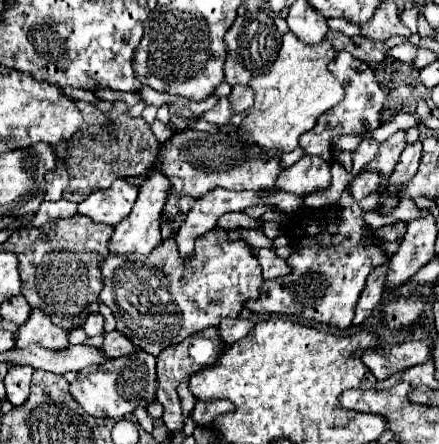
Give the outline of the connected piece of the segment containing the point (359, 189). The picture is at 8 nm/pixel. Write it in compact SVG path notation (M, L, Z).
M367 170L367 172L369 174L361 174L359 172L347 186L347 190L351 192L351 196L355 200L363 200L369 194L373 194L375 188L379 188L379 176L375 176L375 170Z

